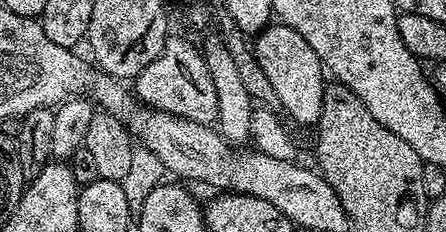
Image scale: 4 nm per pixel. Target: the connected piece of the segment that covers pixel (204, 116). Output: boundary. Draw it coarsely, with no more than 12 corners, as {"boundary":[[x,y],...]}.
{"boundary":[[170,35],[135,77],[150,108],[191,122],[217,118],[202,49]]}

